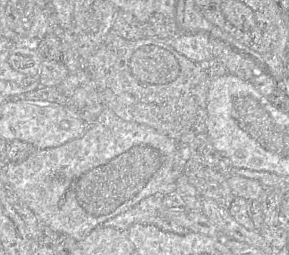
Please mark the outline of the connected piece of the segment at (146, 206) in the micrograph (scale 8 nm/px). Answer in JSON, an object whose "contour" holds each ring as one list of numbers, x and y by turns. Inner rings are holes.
{"contour":[[155,194,141,200,127,211,105,221,103,227,111,227,126,232,132,225,152,225,164,232,179,235,190,233,168,219,164,218,163,197,166,195]]}

